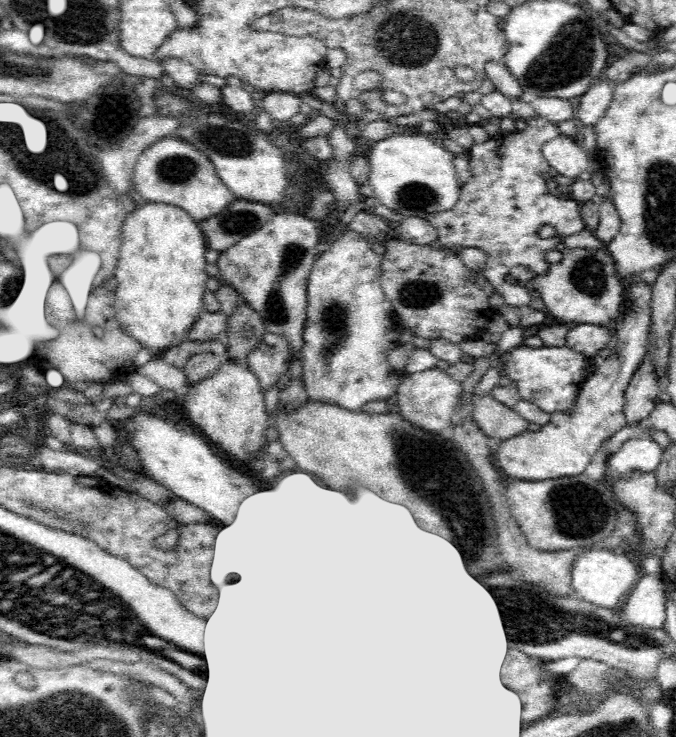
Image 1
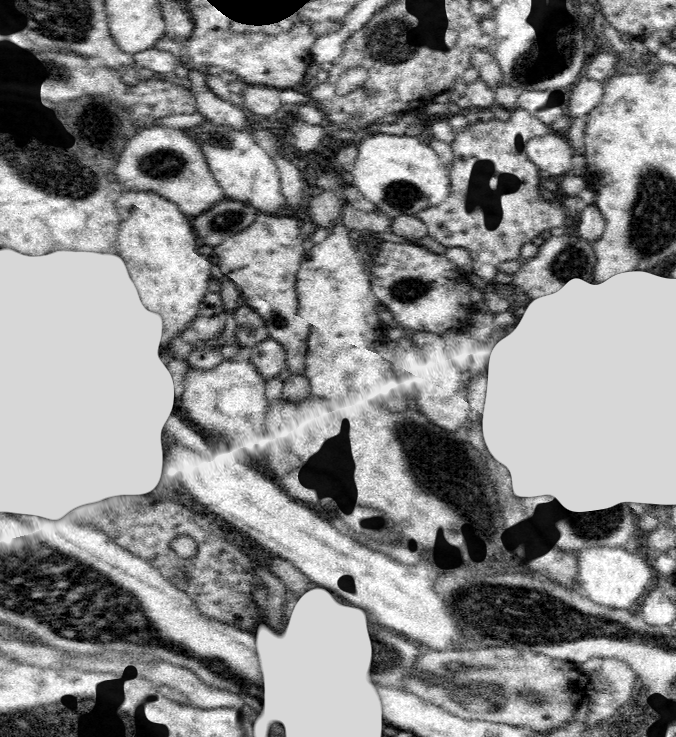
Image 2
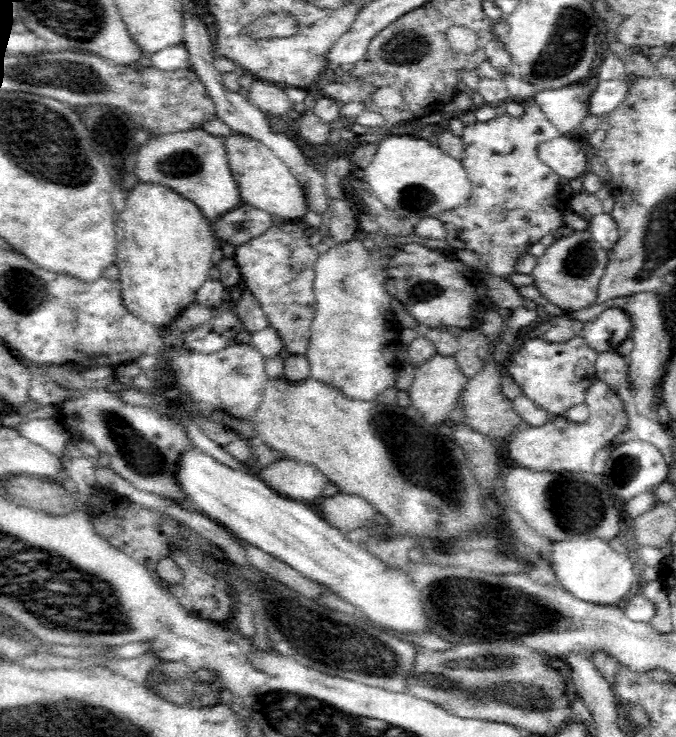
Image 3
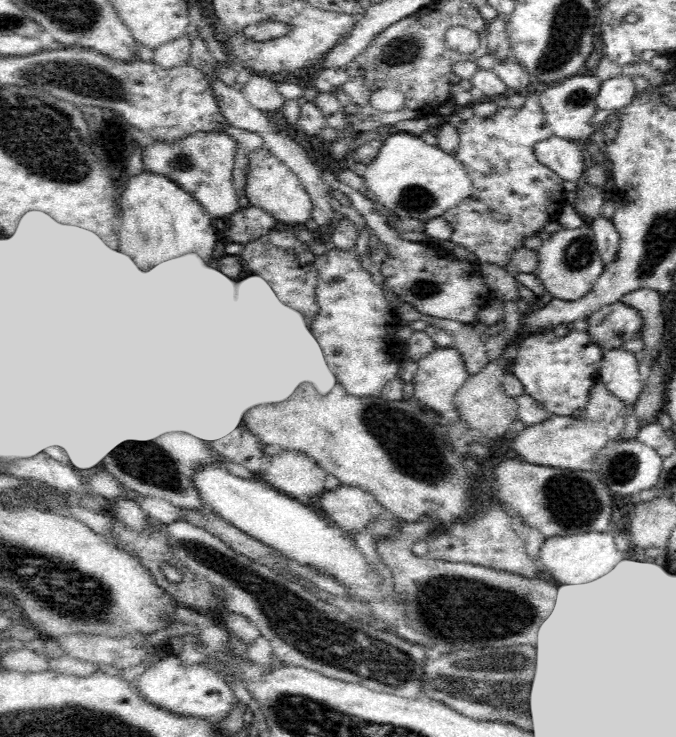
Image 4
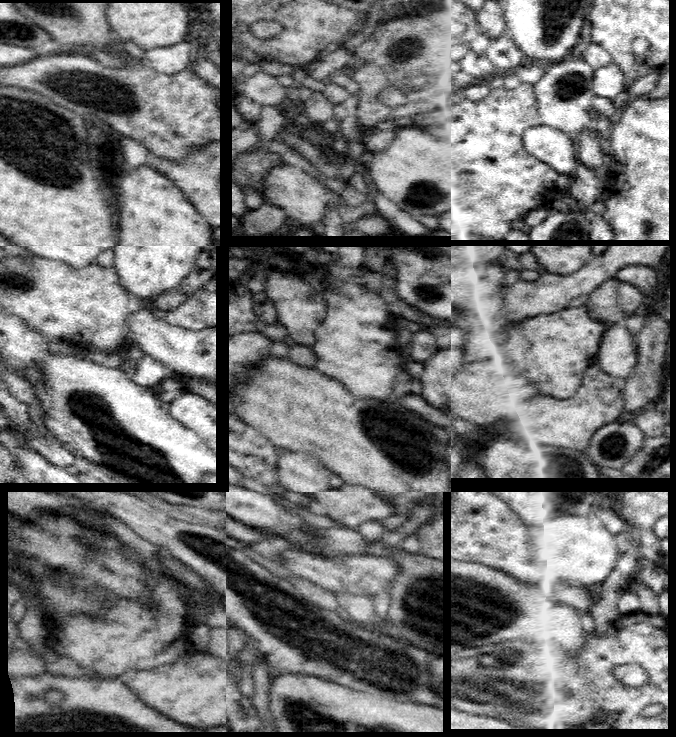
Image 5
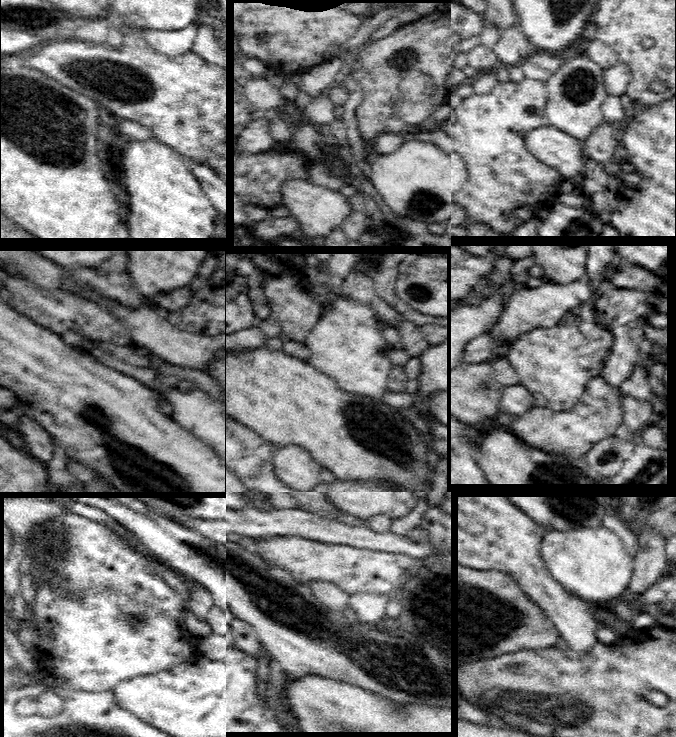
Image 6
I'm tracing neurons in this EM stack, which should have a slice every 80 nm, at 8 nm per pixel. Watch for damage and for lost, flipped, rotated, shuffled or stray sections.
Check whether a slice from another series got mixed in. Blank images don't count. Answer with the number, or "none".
none

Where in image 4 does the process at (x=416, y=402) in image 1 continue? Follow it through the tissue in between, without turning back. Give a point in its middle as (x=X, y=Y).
(x=440, y=374)

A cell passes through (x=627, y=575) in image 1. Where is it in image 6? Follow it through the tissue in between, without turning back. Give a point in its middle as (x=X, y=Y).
(x=593, y=563)

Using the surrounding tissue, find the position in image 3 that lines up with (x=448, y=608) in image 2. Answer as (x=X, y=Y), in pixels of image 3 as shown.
(x=433, y=605)

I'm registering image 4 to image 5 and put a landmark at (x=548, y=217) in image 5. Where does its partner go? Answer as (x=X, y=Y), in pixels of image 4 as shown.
(x=556, y=228)

